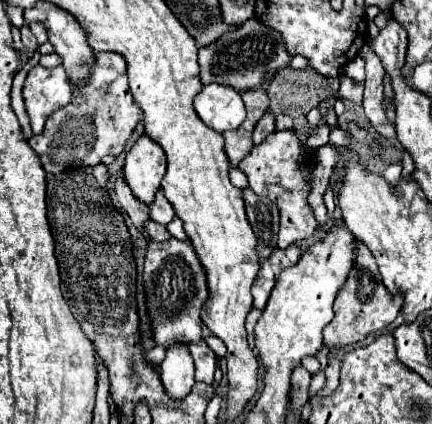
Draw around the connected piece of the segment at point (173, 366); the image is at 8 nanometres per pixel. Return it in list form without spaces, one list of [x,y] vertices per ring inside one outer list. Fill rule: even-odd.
[[[182,346],[168,348],[166,358],[160,364],[160,378],[170,398],[182,400],[190,394],[190,388],[194,386],[194,362],[190,360],[190,352]]]

